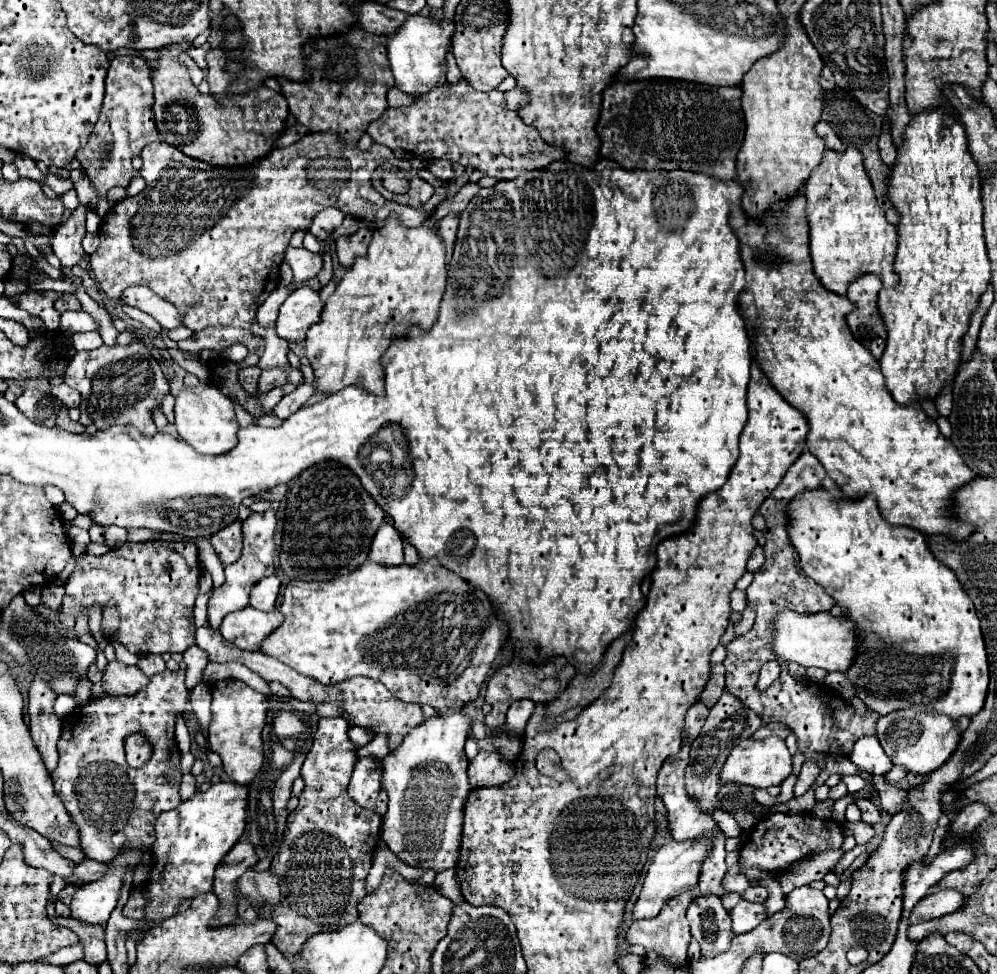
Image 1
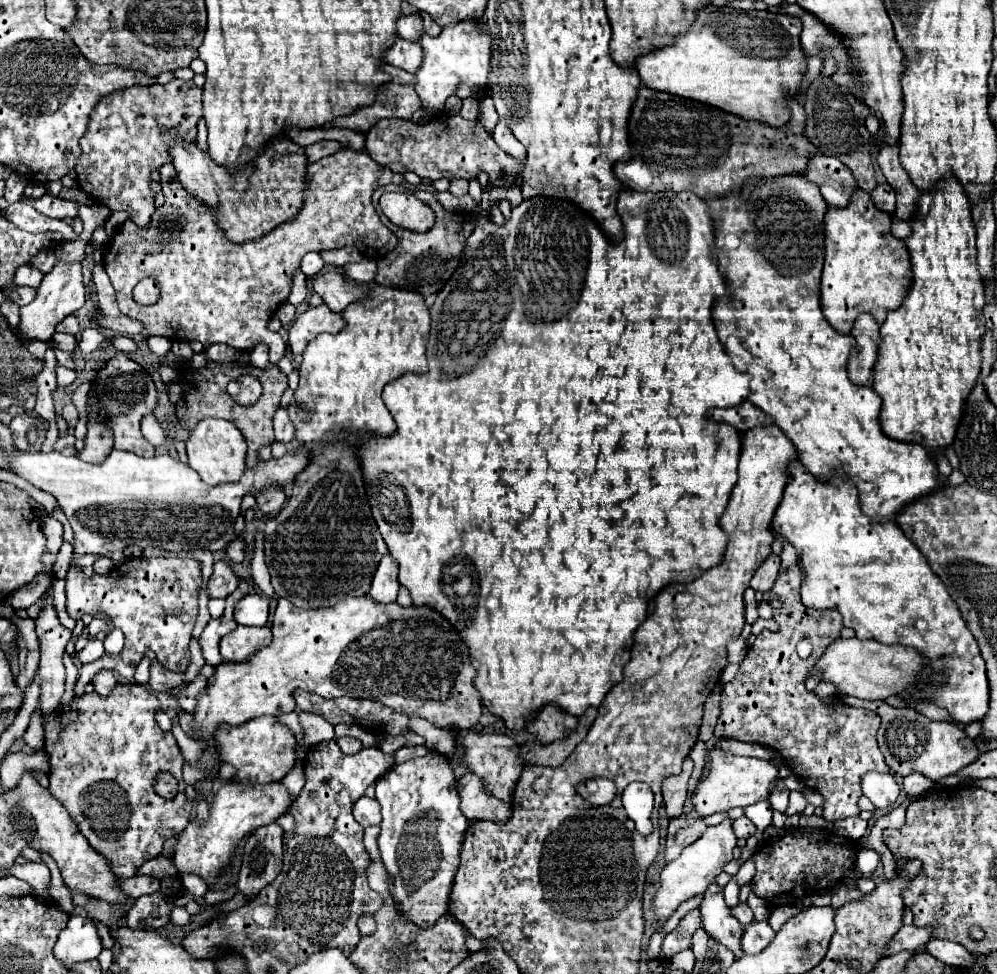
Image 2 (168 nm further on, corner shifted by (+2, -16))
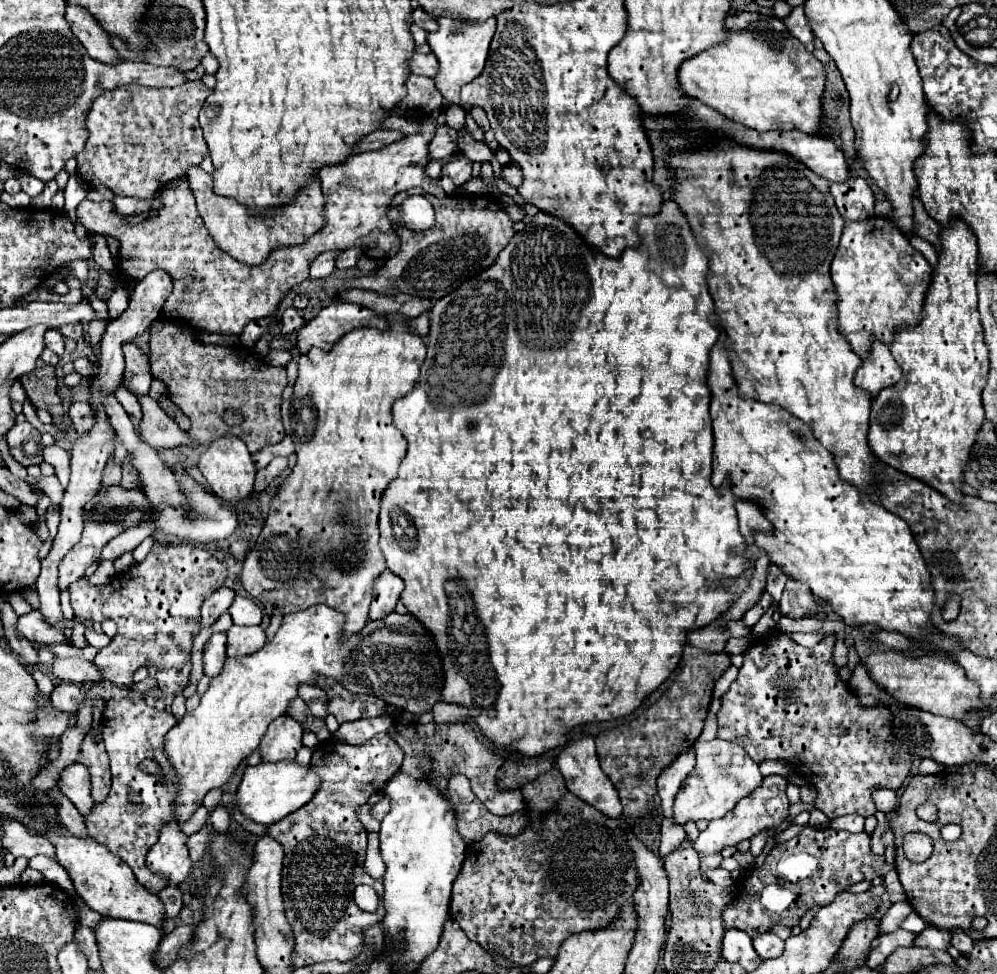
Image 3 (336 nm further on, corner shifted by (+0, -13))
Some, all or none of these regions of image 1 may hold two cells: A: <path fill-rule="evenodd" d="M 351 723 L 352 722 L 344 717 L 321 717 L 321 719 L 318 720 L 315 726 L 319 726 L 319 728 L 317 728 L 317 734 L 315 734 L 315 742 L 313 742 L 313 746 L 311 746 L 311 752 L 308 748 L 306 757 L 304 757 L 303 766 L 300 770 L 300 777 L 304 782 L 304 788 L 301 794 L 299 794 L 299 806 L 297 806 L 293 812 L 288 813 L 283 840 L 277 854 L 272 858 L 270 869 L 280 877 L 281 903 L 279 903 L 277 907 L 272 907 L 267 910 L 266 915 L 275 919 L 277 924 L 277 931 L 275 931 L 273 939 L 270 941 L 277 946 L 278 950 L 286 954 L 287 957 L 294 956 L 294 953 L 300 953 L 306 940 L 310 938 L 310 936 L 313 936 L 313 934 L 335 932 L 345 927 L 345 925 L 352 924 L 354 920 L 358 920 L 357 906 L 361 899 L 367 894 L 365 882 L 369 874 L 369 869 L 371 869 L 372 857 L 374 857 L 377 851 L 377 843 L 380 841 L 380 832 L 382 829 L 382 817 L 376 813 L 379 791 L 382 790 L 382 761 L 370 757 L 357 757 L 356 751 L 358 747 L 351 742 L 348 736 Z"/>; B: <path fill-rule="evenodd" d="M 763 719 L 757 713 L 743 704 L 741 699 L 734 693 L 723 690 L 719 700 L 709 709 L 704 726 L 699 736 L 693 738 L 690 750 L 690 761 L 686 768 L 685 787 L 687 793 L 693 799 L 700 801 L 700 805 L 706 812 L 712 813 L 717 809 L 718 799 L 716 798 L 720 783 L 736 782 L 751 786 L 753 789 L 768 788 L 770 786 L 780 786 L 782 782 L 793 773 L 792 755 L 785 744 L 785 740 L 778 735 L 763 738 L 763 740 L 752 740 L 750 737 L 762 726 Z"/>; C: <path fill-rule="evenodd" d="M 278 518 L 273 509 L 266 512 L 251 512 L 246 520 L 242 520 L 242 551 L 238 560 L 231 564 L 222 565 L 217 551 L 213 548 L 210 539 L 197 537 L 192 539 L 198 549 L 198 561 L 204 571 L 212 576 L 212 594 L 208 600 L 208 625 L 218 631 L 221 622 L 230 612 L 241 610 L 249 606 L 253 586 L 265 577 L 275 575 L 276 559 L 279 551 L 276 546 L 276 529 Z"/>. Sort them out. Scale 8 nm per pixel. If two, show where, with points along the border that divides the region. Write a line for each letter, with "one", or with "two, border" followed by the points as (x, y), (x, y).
A: two, border (358, 758), (354, 763), (347, 785), (347, 793), (363, 807), (375, 811)
B: two, border (749, 739), (741, 739), (729, 750), (719, 772), (720, 782)
C: two, border (224, 565), (224, 579), (218, 586), (213, 588)

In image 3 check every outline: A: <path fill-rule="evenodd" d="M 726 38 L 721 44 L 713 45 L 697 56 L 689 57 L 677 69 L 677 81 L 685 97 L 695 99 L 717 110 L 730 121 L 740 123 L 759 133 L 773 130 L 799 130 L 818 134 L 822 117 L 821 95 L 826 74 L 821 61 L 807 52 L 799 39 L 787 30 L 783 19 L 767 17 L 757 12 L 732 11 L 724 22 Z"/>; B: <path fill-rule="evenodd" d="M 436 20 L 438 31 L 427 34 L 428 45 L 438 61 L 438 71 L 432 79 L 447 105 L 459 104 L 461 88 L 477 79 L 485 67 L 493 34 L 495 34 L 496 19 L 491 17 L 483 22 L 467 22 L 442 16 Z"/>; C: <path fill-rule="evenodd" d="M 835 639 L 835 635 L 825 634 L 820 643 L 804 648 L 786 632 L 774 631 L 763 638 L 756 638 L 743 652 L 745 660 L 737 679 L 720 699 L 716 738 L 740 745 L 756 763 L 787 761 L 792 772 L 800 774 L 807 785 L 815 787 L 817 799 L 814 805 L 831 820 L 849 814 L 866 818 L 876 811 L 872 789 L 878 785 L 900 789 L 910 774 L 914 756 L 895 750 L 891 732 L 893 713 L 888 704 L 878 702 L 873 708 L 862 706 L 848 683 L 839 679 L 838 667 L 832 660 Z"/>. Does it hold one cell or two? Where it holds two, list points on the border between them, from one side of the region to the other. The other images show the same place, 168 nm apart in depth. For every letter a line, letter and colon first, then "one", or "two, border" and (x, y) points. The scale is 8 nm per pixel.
A: one
B: one
C: one

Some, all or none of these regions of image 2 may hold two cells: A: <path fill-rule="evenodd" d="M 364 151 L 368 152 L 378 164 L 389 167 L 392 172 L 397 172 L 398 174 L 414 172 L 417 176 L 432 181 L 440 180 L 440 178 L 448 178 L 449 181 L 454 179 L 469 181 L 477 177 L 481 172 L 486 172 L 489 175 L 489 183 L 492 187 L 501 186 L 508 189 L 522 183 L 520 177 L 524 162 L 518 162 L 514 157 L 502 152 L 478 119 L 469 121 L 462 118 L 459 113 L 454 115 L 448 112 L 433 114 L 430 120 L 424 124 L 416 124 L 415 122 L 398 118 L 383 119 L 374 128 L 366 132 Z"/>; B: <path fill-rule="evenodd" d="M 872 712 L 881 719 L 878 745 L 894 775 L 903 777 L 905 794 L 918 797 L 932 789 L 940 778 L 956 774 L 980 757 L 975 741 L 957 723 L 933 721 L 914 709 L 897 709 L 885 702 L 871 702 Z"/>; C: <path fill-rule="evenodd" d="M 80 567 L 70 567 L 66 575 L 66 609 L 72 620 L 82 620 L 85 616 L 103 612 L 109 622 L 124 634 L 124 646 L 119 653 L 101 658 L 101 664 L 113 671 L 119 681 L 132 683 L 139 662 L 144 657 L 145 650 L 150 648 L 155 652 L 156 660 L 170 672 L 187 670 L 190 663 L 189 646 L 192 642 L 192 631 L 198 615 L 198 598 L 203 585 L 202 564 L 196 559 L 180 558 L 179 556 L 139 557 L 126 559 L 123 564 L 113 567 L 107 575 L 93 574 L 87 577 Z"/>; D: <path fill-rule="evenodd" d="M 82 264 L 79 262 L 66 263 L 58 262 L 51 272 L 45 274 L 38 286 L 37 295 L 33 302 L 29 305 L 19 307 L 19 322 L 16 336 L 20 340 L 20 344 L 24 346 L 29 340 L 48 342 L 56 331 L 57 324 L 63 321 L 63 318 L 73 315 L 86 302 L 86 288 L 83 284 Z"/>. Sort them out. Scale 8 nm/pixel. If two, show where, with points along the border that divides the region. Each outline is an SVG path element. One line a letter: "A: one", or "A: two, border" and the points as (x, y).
A: one
B: two, border (903, 777), (908, 773), (918, 771), (935, 783)
C: one
D: one

